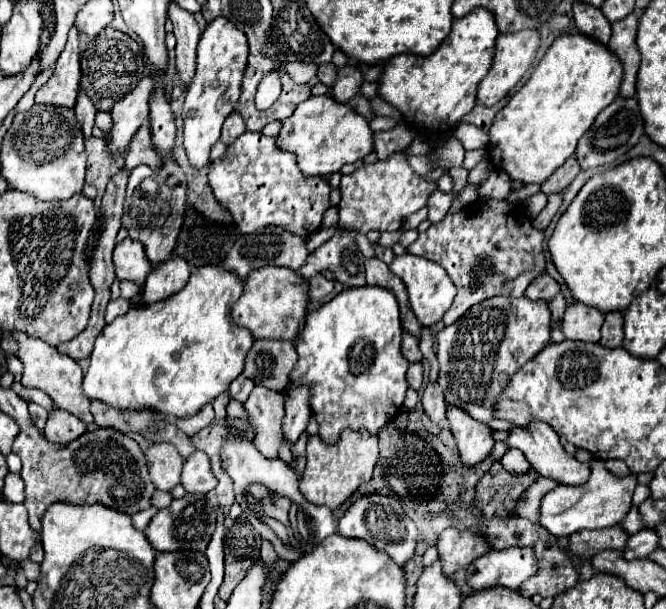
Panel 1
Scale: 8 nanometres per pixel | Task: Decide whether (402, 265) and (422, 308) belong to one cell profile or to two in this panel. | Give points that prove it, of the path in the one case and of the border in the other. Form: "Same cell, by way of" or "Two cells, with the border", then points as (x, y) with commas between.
Same cell, by way of (407, 267), (419, 308)

